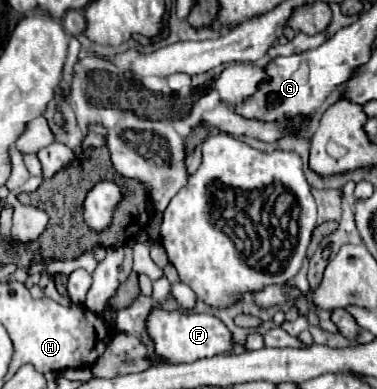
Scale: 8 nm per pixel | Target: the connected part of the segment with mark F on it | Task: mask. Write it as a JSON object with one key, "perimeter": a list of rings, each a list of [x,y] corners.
{"perimeter":[[[153,306],[147,314],[147,336],[153,344],[153,354],[149,356],[151,364],[189,364],[201,358],[211,356],[229,356],[233,354],[233,336],[229,328],[213,314],[197,314],[193,310],[165,310],[161,306]]]}

